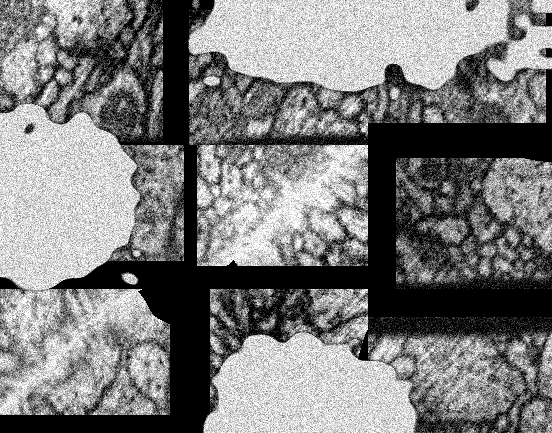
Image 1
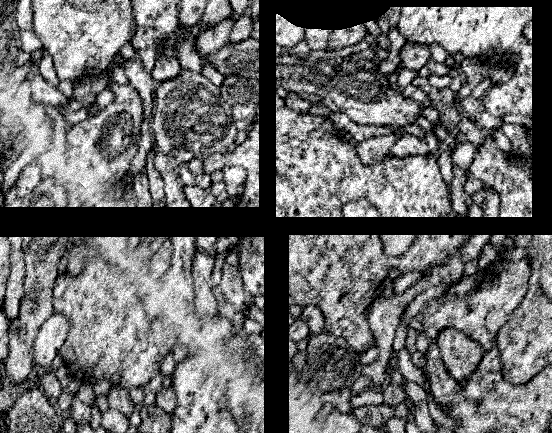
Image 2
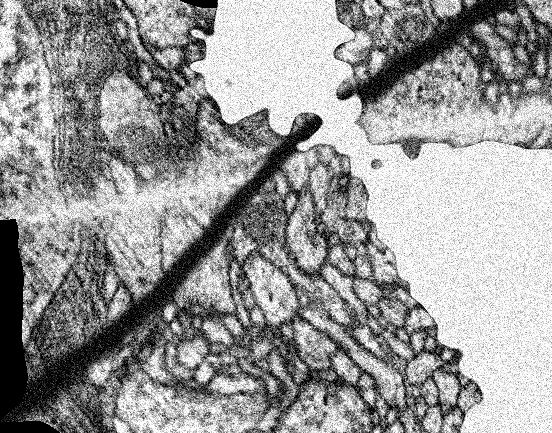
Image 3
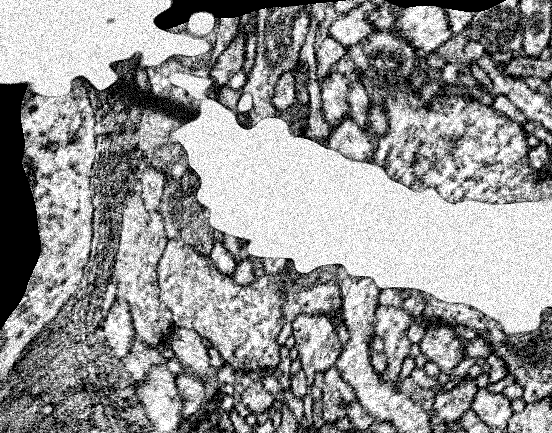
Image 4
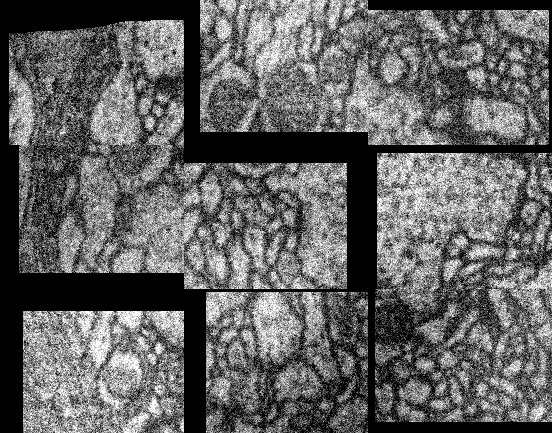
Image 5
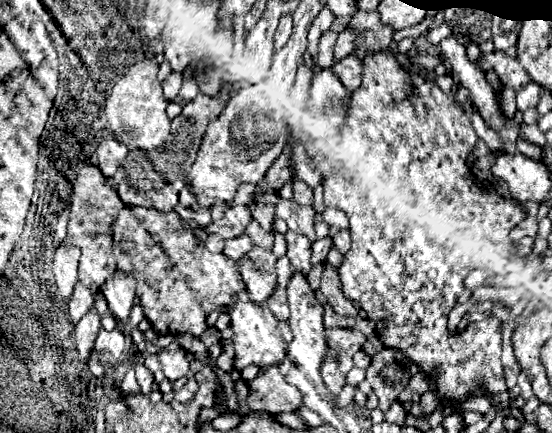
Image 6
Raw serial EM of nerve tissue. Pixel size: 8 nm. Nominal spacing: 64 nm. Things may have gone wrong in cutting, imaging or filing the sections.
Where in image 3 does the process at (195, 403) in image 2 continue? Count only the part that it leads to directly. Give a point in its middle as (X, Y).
(273, 291)

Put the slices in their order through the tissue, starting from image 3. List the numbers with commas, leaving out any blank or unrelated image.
3, 4, 6, 5, 1, 2

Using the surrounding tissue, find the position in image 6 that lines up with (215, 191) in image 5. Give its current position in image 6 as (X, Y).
(268, 200)

